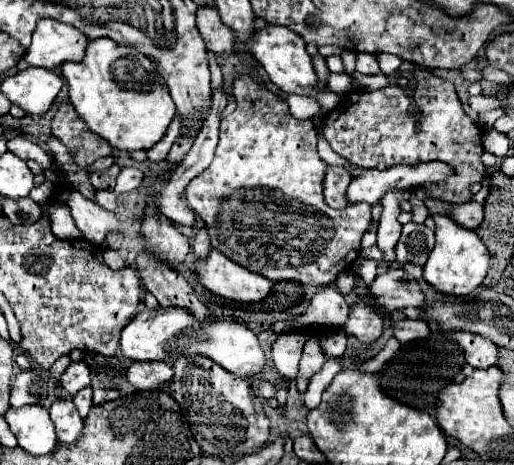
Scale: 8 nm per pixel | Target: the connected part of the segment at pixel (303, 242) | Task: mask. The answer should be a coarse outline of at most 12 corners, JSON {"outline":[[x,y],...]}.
{"outline":[[232,83],[186,185],[212,247],[270,281],[330,285],[370,205],[332,209],[312,119]]}

